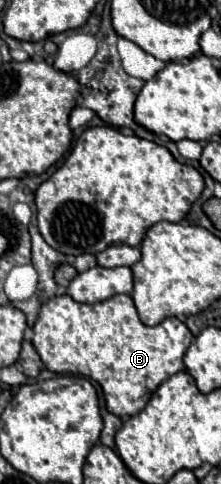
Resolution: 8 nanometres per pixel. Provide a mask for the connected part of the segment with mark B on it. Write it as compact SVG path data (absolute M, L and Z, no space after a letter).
M69 295L51 297L47 303L41 305L33 331L33 347L37 349L43 365L53 373L81 375L97 381L103 389L107 411L121 419L139 413L163 381L185 369L183 355L193 341L193 335L187 329L187 325L175 317L169 317L155 327L143 325L137 317L135 305L129 295L113 295L107 301L93 305L77 303Z

